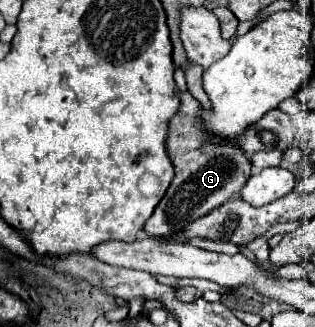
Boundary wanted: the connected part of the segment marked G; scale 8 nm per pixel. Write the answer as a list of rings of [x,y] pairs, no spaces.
[[[181,93],[179,113],[169,121],[167,153],[175,165],[175,179],[171,181],[165,197],[155,207],[151,221],[145,223],[145,231],[151,237],[167,237],[167,233],[181,231],[195,217],[207,215],[211,209],[223,205],[231,197],[239,195],[247,177],[251,177],[251,159],[245,151],[227,139],[219,139],[205,129],[201,119],[201,103],[191,93]]]

